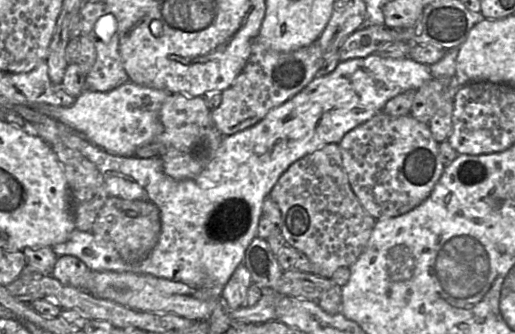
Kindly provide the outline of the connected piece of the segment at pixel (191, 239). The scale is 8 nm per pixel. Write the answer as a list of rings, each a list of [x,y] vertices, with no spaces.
[[[458,48],[446,50],[443,58],[430,66],[418,63],[412,60],[411,58],[400,58],[400,59],[383,58],[376,53],[370,54],[364,58],[353,58],[346,61],[341,61],[336,66],[334,71],[324,76],[317,75],[307,86],[305,86],[305,88],[303,88],[300,92],[295,94],[292,98],[288,99],[286,102],[270,110],[267,113],[267,115],[262,120],[260,120],[257,124],[245,130],[237,132],[235,134],[224,136],[218,150],[216,151],[214,158],[210,161],[208,166],[197,177],[192,179],[186,179],[186,180],[176,180],[168,176],[167,174],[165,174],[163,170],[163,161],[161,157],[138,158],[135,156],[125,157],[125,156],[113,155],[111,153],[104,151],[98,146],[92,144],[85,137],[75,132],[74,130],[68,128],[67,126],[64,127],[59,123],[56,125],[56,127],[47,127],[41,124],[33,124],[31,125],[32,133],[40,136],[47,144],[61,143],[70,149],[80,152],[85,158],[87,158],[89,161],[95,164],[95,166],[97,167],[97,169],[99,170],[99,172],[102,174],[104,178],[107,193],[110,197],[118,197],[126,200],[142,200],[142,201],[152,202],[159,208],[160,211],[161,232],[159,235],[158,242],[153,248],[149,257],[140,263],[130,264],[125,262],[119,255],[113,243],[104,239],[100,235],[93,234],[92,232],[81,232],[77,229],[75,229],[70,233],[67,241],[53,246],[52,250],[58,257],[66,256],[66,255],[75,256],[76,258],[84,262],[84,264],[90,270],[95,272],[113,271],[113,272],[133,272],[137,274],[149,274],[158,278],[163,278],[175,282],[181,282],[190,287],[194,287],[198,289],[221,290],[221,297],[222,297],[222,290],[224,286],[232,277],[236,268],[240,264],[244,263],[245,251],[249,246],[249,244],[252,242],[252,240],[257,237],[258,223],[259,223],[259,218],[260,218],[264,201],[268,198],[270,191],[272,190],[276,182],[279,180],[281,175],[289,168],[289,166],[294,162],[296,162],[297,160],[323,148],[328,144],[332,144],[332,143],[339,144],[346,133],[356,128],[357,126],[361,125],[362,123],[370,120],[377,113],[381,112],[383,107],[386,105],[386,103],[390,99],[394,98],[395,96],[408,90],[418,90],[425,82],[427,82],[431,78],[437,78],[437,79],[454,78],[455,71],[456,71],[457,55],[458,55]]]

